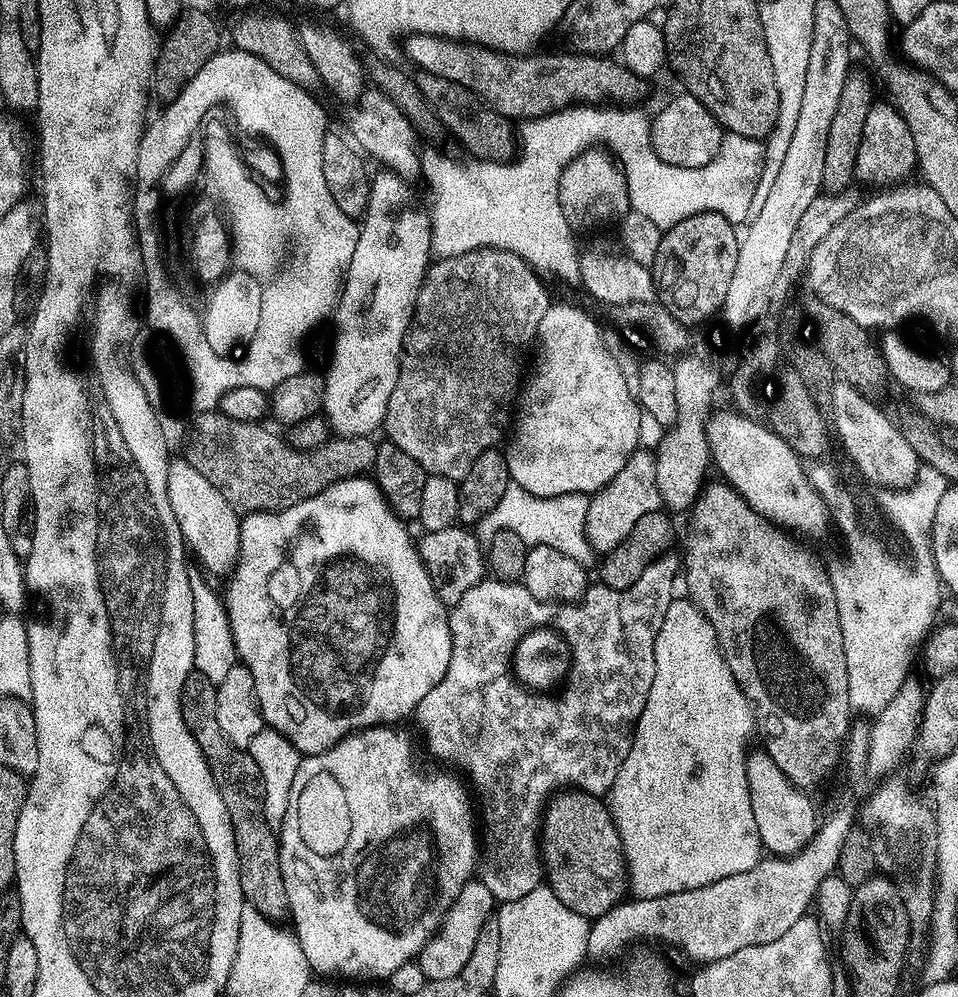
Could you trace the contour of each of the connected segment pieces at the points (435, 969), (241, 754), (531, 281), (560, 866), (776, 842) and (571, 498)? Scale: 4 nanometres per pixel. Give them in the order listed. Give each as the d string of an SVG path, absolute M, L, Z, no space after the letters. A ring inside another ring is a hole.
M479 878L468 880L466 886L462 886L454 906L450 906L446 918L440 923L439 931L428 940L418 957L422 972L426 974L428 981L454 978L454 974L458 974L462 966L470 962L470 954L474 954L478 934L482 934L484 923L497 911L497 908L498 901L494 898L494 894L486 890L486 886Z
M193 670L182 686L180 709L186 722L186 730L190 730L190 734L198 742L198 750L202 750L202 758L206 758L218 786L218 794L222 794L222 802L230 814L242 894L245 901L255 906L263 916L280 922L283 921L283 916L285 919L289 915L288 899L280 869L280 842L263 810L262 770L258 770L258 762L254 762L247 750L236 748L228 741L226 734L222 734L222 726L218 726L217 706L215 682Z
M496 248L470 250L469 253L457 257L437 259L429 267L428 274L424 277L424 284L420 287L420 297L416 300L416 313L412 315L412 324L404 339L398 382L394 382L394 394L390 394L390 406L386 406L386 418L382 425L383 435L392 440L400 450L406 450L406 454L410 454L410 458L414 458L414 462L418 462L418 466L422 466L428 475L462 481L466 478L466 474L470 474L470 466L474 466L478 454L497 447L501 443L499 440L505 439L513 423L514 409L522 391L522 377L525 375L524 359L528 356L528 347L531 344L533 347L537 343L536 331L550 303L550 297L543 283L545 284L545 281L518 254Z
M564 794L547 805L542 816L542 862L546 867L546 884L558 901L589 922L596 921L621 904L630 888L628 864L624 861L624 847L618 826L609 805L599 796Z
M758 750L749 757L747 782L750 786L750 806L754 810L754 826L758 826L760 843L773 857L793 857L812 840L817 832L818 816L807 791L794 785L774 766L774 758Z
M509 483L506 494L502 494L498 506L482 524L483 527L488 527L489 533L500 528L509 528L514 530L514 534L518 534L518 538L522 538L524 544L554 546L554 550L574 558L574 562L588 566L594 558L586 528L588 501L589 497L583 492L561 496L535 496L522 490L522 486Z

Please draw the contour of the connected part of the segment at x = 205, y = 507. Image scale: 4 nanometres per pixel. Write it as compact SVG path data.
M172 458L168 462L168 497L170 510L174 510L174 518L182 530L187 551L192 552L200 568L209 577L227 577L233 571L240 557L242 547L242 533L240 531L241 517L235 508L190 466L190 462L183 458Z

